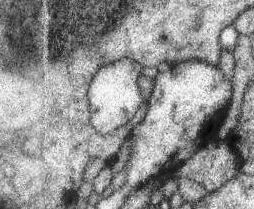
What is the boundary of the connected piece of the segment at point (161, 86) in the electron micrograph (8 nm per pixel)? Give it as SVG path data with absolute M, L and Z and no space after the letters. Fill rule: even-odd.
M187 61L183 63L179 63L177 65L172 66L169 70L164 72L159 72L154 79L154 88L152 89L152 94L148 99L148 111L146 113L145 119L139 124L135 126L135 129L131 132L130 137L128 138L131 142L131 147L129 150L129 158L125 164L125 179L127 183L125 183L125 191L129 191L130 189L138 189L146 184L151 182L151 179L157 178L161 179L167 175L171 175L174 169L177 169L184 161L187 161L190 157L193 157L203 145L205 145L208 141L215 140L217 136L217 132L221 127L221 123L225 118L226 112L228 111L228 107L232 103L233 97L233 82L231 79L219 69L219 66L213 66L205 61Z

